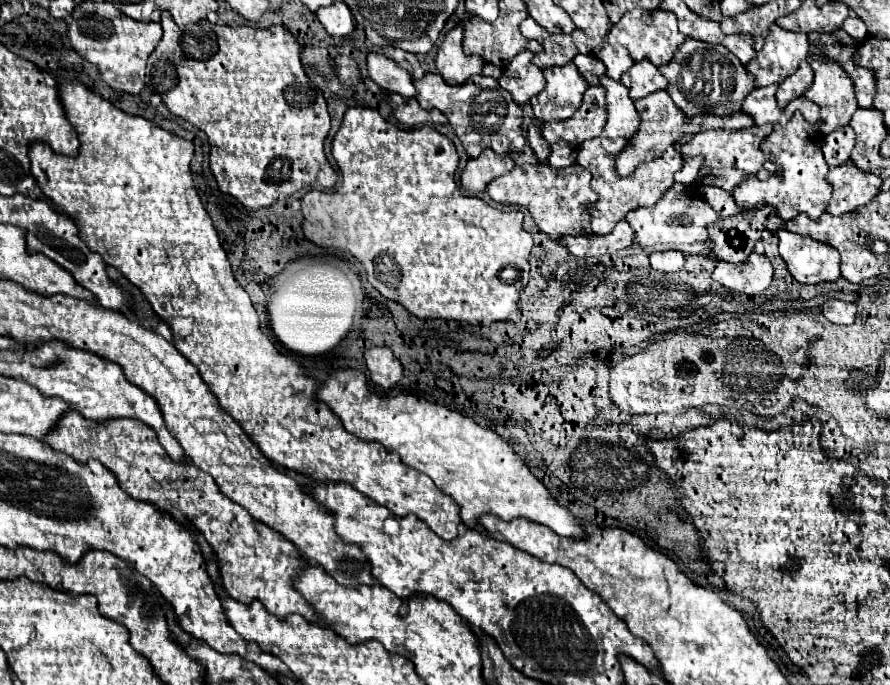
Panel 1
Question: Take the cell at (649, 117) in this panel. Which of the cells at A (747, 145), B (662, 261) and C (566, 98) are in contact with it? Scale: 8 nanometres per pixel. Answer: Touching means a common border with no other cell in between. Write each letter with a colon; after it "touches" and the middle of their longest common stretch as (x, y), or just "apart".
A: touches (723, 130)
B: apart
C: apart

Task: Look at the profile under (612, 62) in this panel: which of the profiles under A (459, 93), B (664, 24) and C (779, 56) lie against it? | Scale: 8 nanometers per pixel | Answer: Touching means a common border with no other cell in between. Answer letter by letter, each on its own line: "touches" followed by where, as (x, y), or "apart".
A: apart
B: touches (624, 47)
C: apart

